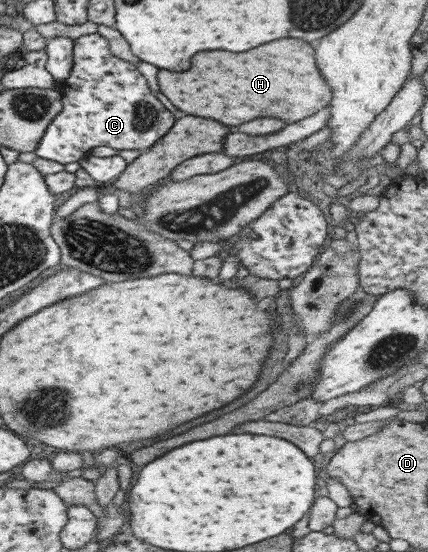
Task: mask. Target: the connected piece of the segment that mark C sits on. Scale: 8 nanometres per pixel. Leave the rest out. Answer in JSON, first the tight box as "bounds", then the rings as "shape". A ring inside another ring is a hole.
{"bounds":[34,33,174,163],"shape":[[[98,33],[83,35],[73,41],[72,70],[60,94],[61,111],[50,120],[38,145],[34,149],[36,157],[66,163],[78,162],[88,156],[95,147],[110,149],[136,149],[143,151],[156,144],[174,123],[174,117],[158,103],[154,93],[148,90],[145,78],[137,67],[114,57],[108,49],[108,41]]]}

